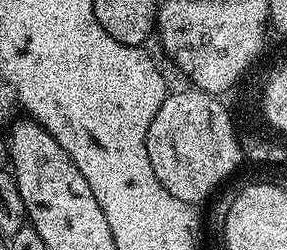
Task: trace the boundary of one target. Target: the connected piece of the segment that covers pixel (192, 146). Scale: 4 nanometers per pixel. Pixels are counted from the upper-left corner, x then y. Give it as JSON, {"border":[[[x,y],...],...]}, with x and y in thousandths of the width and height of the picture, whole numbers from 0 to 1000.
{"border":[[[652,352],[631,372],[589,368],[564,428],[551,428],[551,460],[537,460],[523,524],[509,524],[509,620],[523,620],[523,668],[537,668],[551,732],[606,796],[697,812],[707,788],[735,792],[753,772],[780,692],[801,692],[822,656],[826,580],[798,512],[798,424],[780,424],[763,384]]]}

